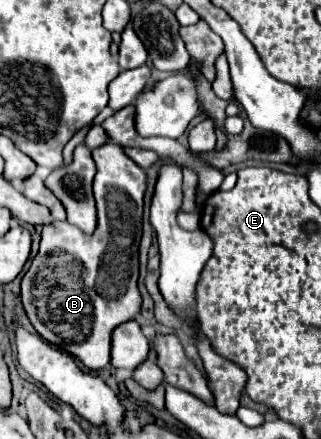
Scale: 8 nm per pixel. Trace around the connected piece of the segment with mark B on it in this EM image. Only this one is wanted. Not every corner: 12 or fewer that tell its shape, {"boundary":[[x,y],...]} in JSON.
{"boundary":[[93,150],[97,230],[43,226],[21,280],[37,334],[87,370],[141,306],[141,170]]}

